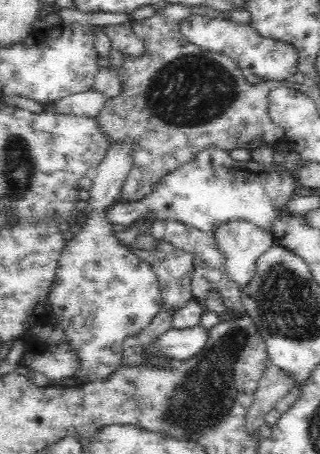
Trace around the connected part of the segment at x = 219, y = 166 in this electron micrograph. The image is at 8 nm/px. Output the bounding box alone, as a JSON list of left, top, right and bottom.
[107,145,296,235]

